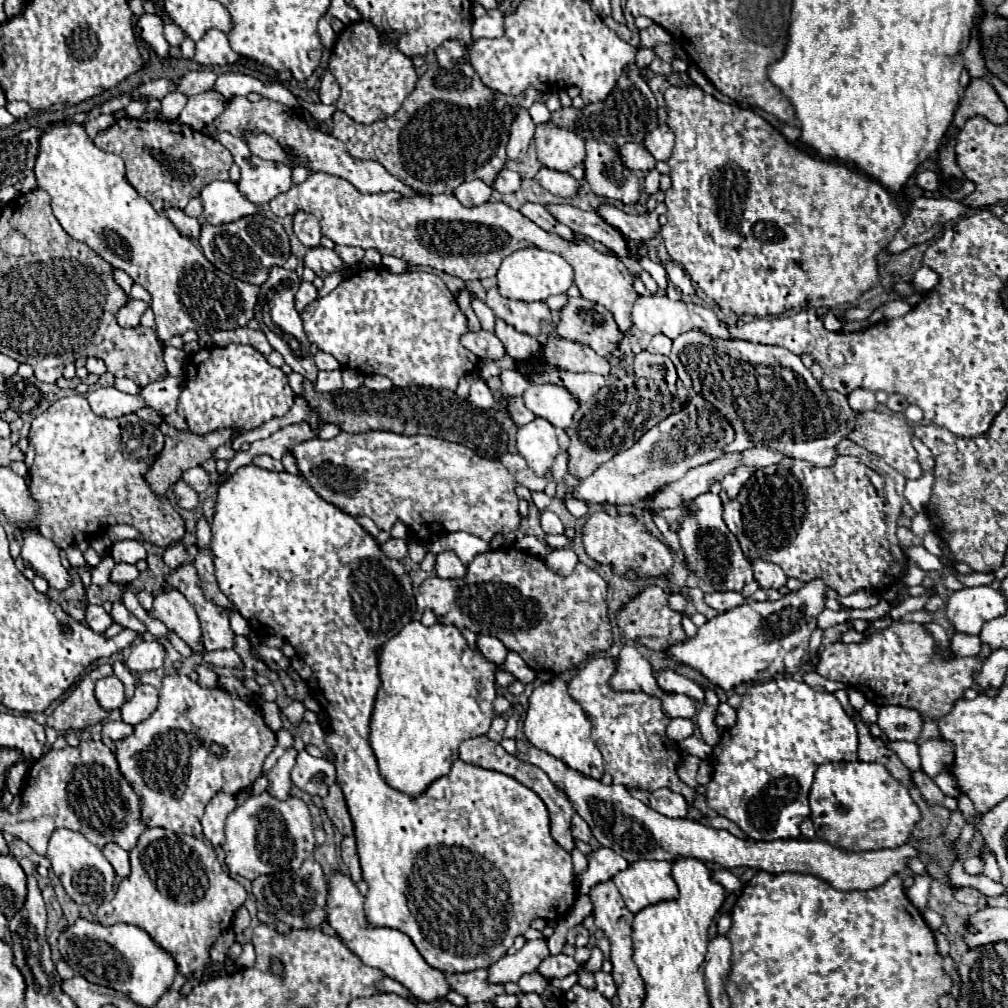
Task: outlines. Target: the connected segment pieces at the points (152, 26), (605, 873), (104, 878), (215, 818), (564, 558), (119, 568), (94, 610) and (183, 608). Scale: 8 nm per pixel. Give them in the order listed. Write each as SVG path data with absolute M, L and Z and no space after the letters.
M142 14L136 22L136 34L138 38L156 52L156 56L160 56L162 60L168 60L168 42L162 36L162 20L156 14Z
M596 848L592 850L588 856L588 868L580 874L576 874L576 884L578 884L578 892L580 894L588 894L588 890L594 884L600 882L608 882L610 878L614 878L620 870L624 870L628 866L628 862L618 856L616 852L608 850L608 848Z
M66 828L54 830L50 836L50 844L48 844L48 858L50 858L52 870L56 872L56 876L64 884L68 896L76 904L90 904L90 902L100 904L114 888L114 876L116 874L112 870L112 864L104 858L102 850L98 846L94 846L80 832L66 830Z
M218 792L206 806L206 812L202 816L202 828L204 828L204 836L214 846L224 844L224 822L234 808L236 808L236 796L228 792Z
M560 548L560 550L548 552L546 558L544 558L544 562L546 562L546 566L548 566L550 570L554 570L556 574L568 576L568 574L572 574L574 566L578 564L578 556L576 556L574 550L570 550L570 548Z
M120 562L120 564L116 564L116 568L112 570L110 580L112 580L112 582L118 582L118 584L128 584L128 582L136 580L136 578L138 578L138 574L140 574L140 572L138 572L138 568L136 568L136 566Z
M88 606L88 608L86 608L84 624L86 624L90 630L102 634L102 632L112 624L112 622L114 622L112 616L106 614L106 610L104 610L102 606Z
M178 590L158 594L154 598L154 606L148 614L152 618L158 618L160 622L164 622L168 626L168 630L172 630L178 638L182 638L194 654L204 652L202 628L200 628L196 610Z

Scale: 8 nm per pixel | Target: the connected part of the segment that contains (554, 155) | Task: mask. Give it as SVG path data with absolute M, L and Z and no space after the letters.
M554 122L536 126L534 144L542 164L560 172L568 172L576 164L582 164L586 156L580 134L576 134L576 130L556 126Z

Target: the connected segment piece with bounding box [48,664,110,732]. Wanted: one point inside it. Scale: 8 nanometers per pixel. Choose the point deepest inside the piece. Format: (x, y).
(81, 709)

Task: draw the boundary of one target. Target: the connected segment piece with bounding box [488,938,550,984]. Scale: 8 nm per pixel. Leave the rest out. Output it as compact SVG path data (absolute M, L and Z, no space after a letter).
M546 938L542 940L528 940L518 952L506 954L500 958L500 962L494 962L488 968L488 980L496 984L506 984L506 982L518 982L522 974L536 972L540 962L548 958L548 944Z

